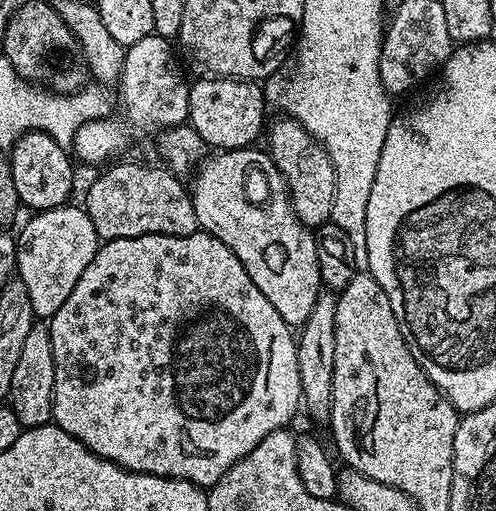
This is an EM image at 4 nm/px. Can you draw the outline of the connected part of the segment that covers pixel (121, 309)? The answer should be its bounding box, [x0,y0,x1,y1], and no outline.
[48,229,302,489]

